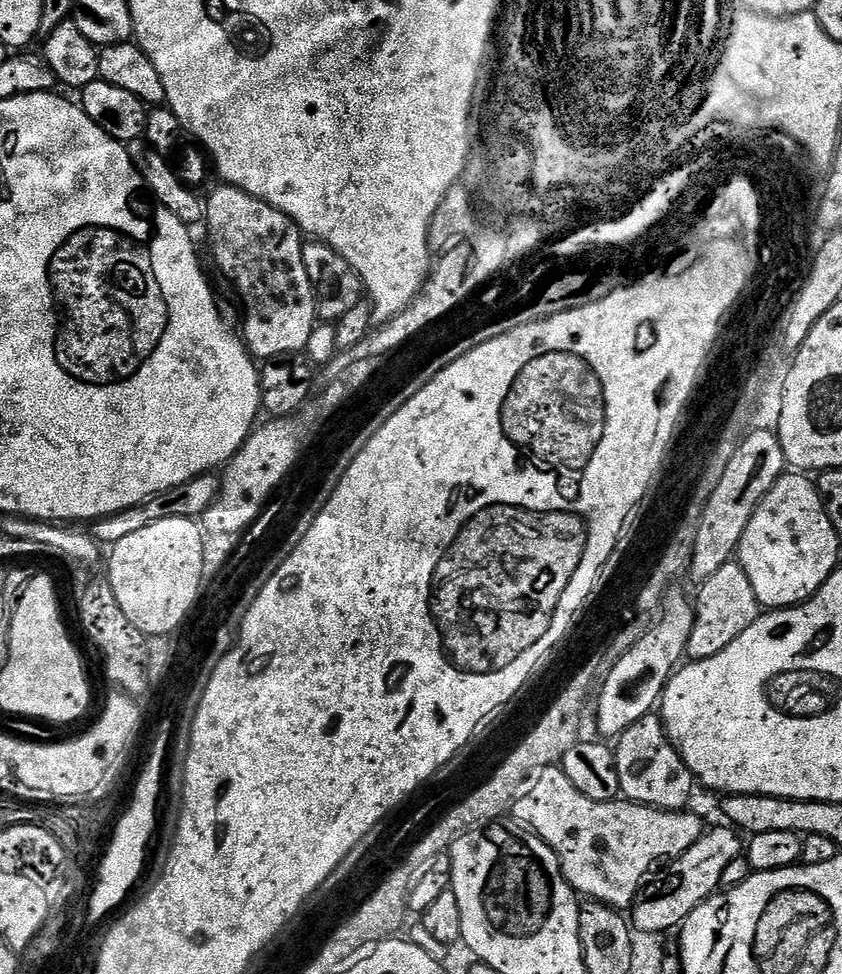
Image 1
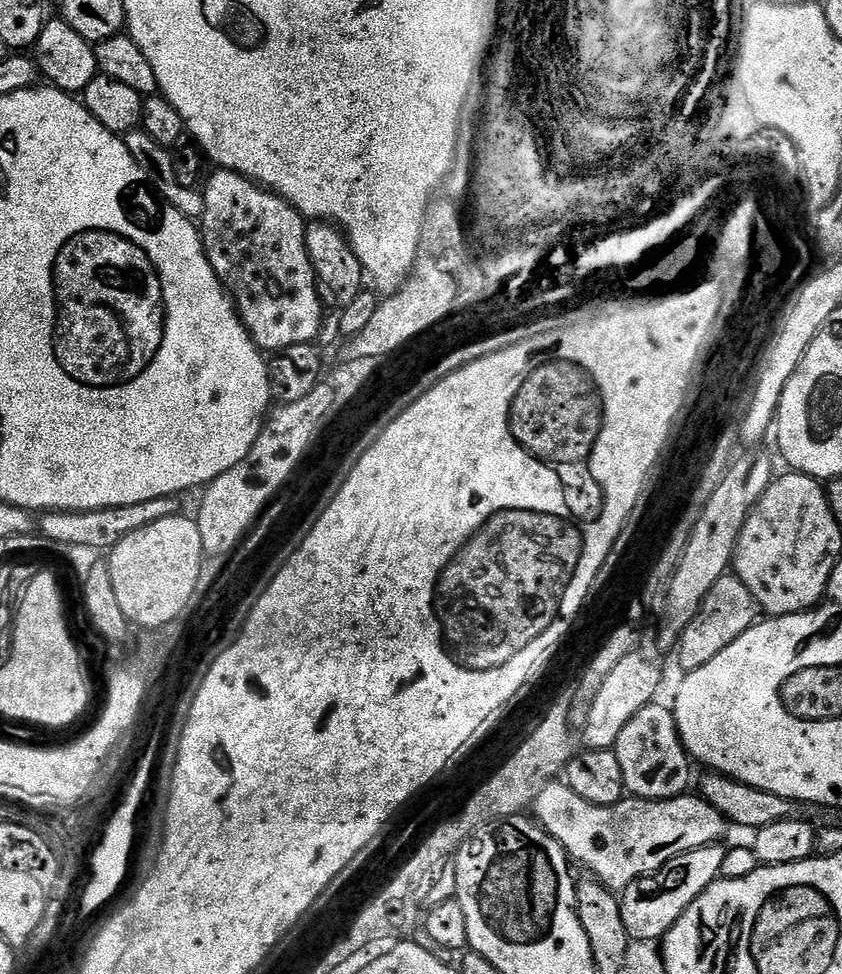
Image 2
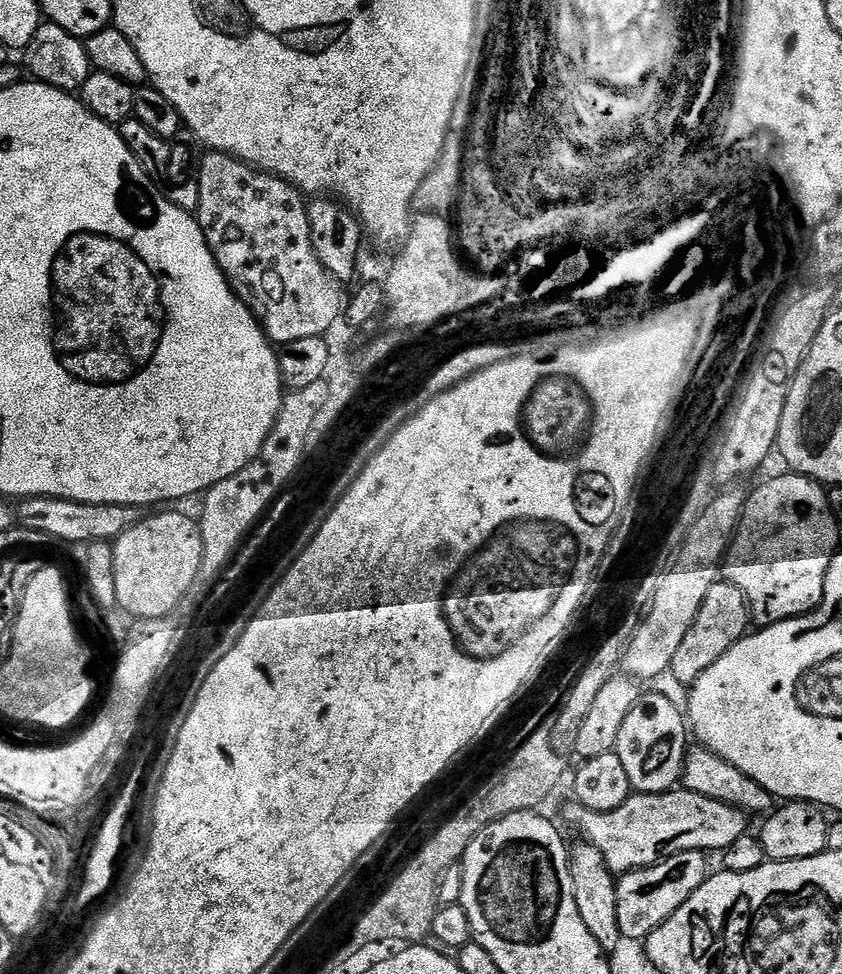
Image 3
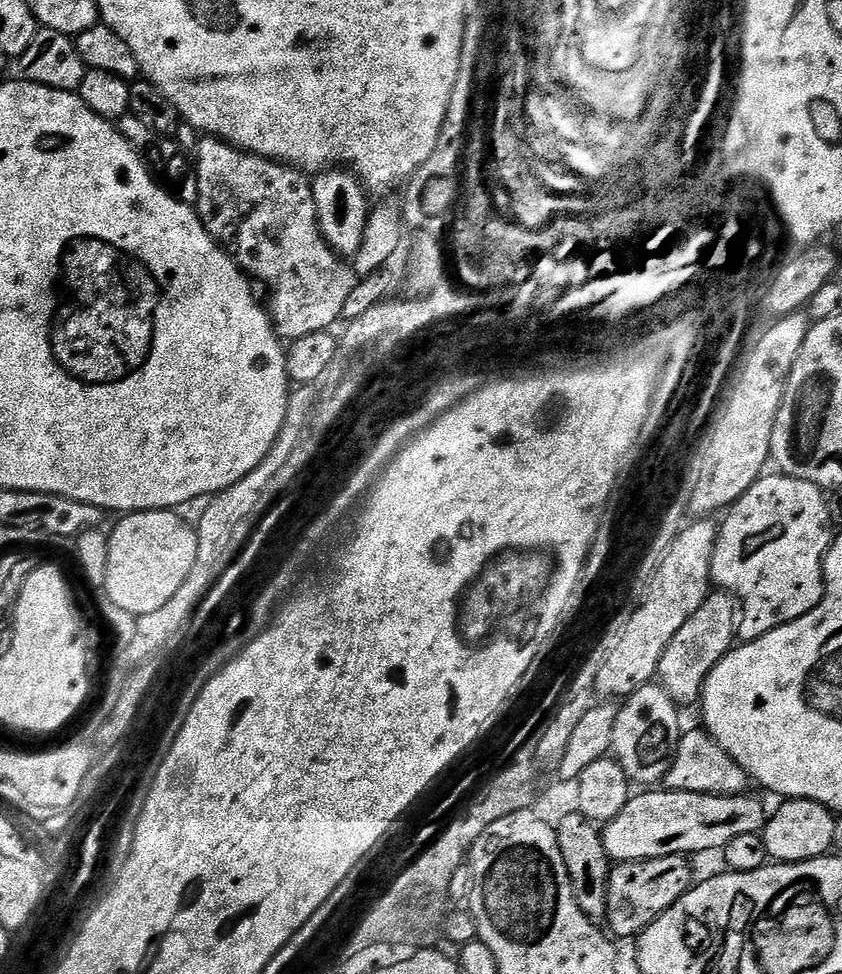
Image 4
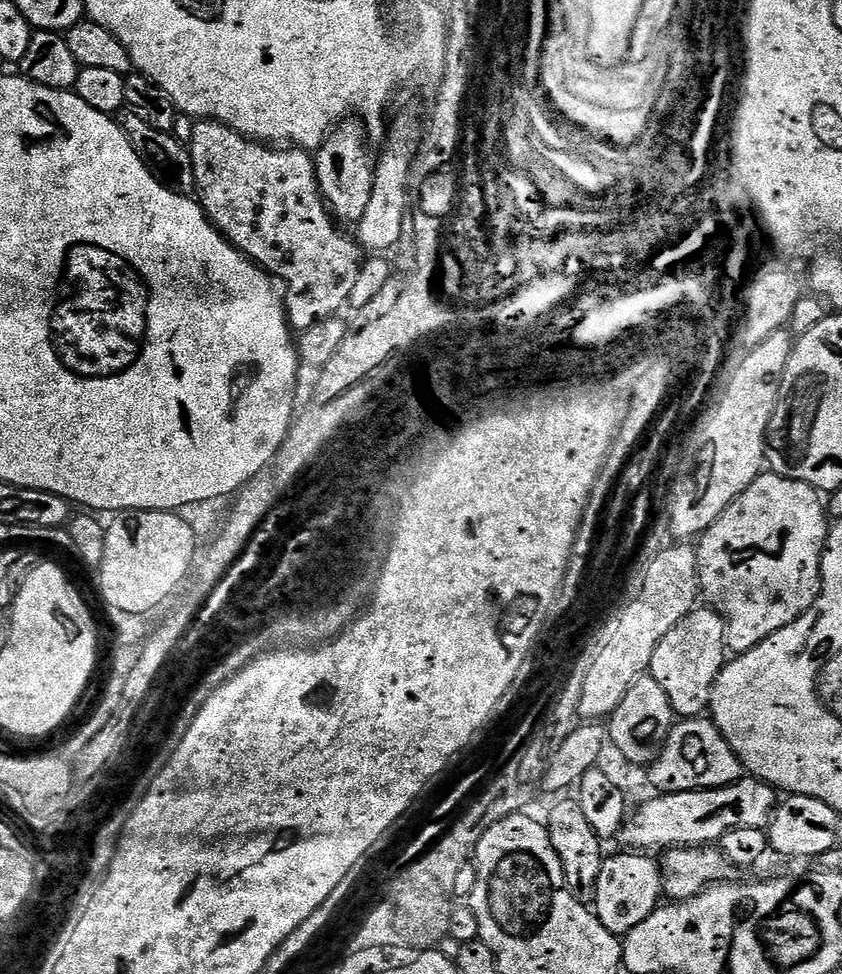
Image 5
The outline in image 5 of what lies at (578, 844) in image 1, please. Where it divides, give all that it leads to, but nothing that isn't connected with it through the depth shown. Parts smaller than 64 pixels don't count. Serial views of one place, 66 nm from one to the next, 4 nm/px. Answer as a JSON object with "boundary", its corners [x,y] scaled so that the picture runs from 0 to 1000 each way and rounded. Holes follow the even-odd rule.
{"boundary":[[[892,795],[885,796],[882,799],[874,801],[869,805],[863,805],[856,809],[835,809],[828,813],[796,813],[792,815],[776,816],[776,821],[770,821],[760,831],[752,833],[747,837],[746,841],[741,844],[741,853],[739,855],[739,862],[742,862],[745,870],[751,873],[774,873],[770,871],[784,871],[783,873],[792,873],[795,871],[825,871],[828,869],[846,869],[849,868],[863,854],[871,854],[871,852],[881,852],[882,850],[905,850],[911,851],[916,846],[918,838],[922,837],[922,831],[924,829],[923,810],[917,806],[911,805],[909,801],[904,801]]]}

